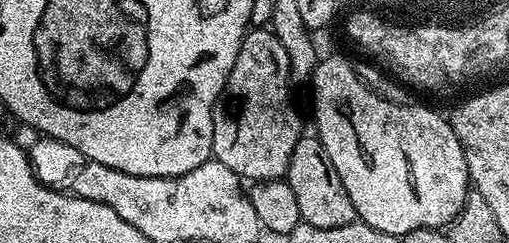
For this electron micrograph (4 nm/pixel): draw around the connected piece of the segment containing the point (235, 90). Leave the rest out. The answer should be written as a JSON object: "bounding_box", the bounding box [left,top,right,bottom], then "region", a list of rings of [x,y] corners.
{"bounding_box":[211,27,304,182],"region":[[[251,27],[243,36],[241,43],[241,51],[237,51],[237,63],[233,63],[233,71],[229,71],[229,79],[223,88],[223,94],[219,96],[219,102],[215,105],[213,111],[213,147],[211,148],[214,160],[225,163],[225,167],[229,167],[229,171],[233,171],[241,179],[248,177],[248,182],[257,181],[278,181],[286,178],[287,168],[289,167],[289,155],[293,155],[293,147],[297,147],[301,134],[304,132],[303,121],[299,118],[297,110],[291,106],[291,88],[293,82],[291,79],[291,68],[289,67],[289,55],[285,55],[285,47],[281,47],[281,39],[277,39],[277,35],[271,32],[267,27]]]}

